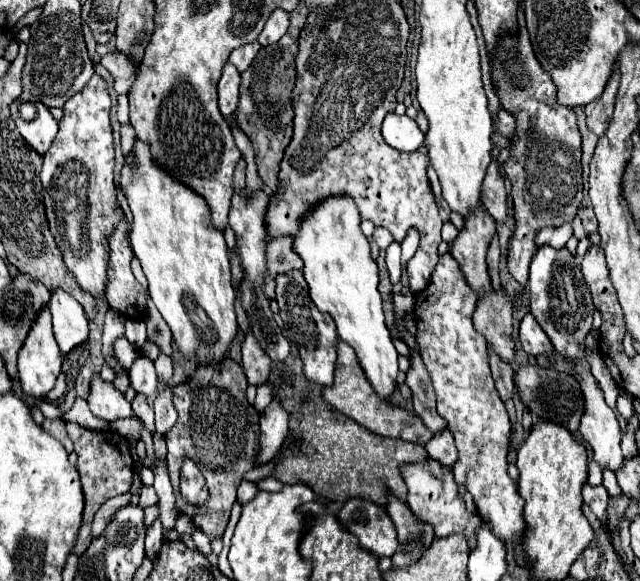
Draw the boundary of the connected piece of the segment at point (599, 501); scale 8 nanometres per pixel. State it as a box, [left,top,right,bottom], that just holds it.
[583,482,609,522]

